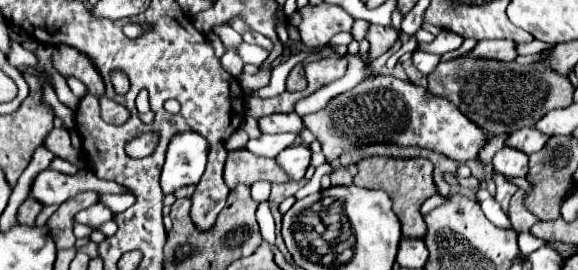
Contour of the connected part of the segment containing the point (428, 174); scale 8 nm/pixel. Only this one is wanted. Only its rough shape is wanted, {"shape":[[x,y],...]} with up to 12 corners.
{"shape":[[368,157],[354,183],[394,201],[404,237],[426,235],[428,159]]}

